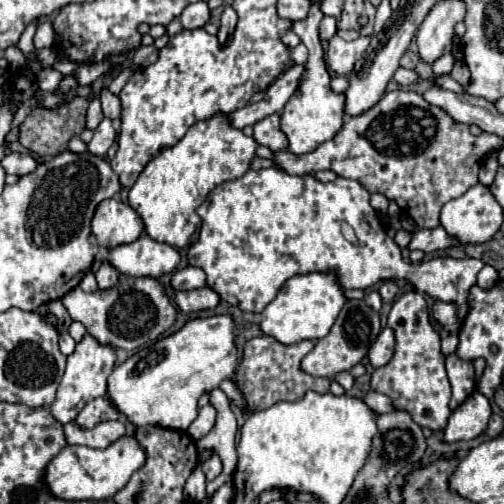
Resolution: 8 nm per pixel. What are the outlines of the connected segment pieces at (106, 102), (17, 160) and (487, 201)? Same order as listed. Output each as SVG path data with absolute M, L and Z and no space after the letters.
M107 87L101 89L101 105L103 105L103 113L105 117L109 117L111 121L117 121L119 115L121 115L121 103L119 103L119 97L113 95Z
M11 153L7 155L3 161L1 161L1 167L7 171L7 173L15 173L15 175L29 175L31 171L35 171L39 163L33 159L33 155L29 153Z
M477 183L473 185L467 193L463 193L457 199L451 199L443 205L441 209L441 225L445 227L445 231L451 237L457 237L463 245L467 243L485 243L489 241L501 227L503 223L503 209L499 207L499 203L495 201L495 197L491 195L489 187Z

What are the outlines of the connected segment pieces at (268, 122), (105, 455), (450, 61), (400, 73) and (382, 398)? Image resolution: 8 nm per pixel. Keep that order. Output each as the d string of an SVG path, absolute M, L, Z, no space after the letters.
M275 113L275 115L269 115L269 117L261 119L253 127L255 129L253 137L257 139L257 143L269 147L273 153L279 153L279 151L287 149L287 137L283 135L283 131L279 127L279 119L281 119L281 115Z
M123 435L115 443L111 443L105 449L91 449L81 445L69 445L61 449L59 455L51 459L45 471L45 483L49 485L51 493L59 499L67 501L81 501L81 499L109 499L119 489L123 489L129 481L129 477L143 467L145 463L143 447L139 447L139 441L133 435Z
M451 53L441 55L441 57L435 59L435 63L433 63L433 73L435 73L435 75L445 75L445 73L449 73L449 71L453 69L453 65L455 65L455 59L453 59Z
M397 69L397 73L393 75L393 79L399 83L399 85L403 85L403 87L407 87L407 85L413 85L413 83L417 83L417 79L419 79L419 75L415 73L415 71L409 71L409 69Z
M369 391L365 395L365 403L377 413L391 413L393 411L393 401L387 395L381 395L381 393L375 393L375 391Z

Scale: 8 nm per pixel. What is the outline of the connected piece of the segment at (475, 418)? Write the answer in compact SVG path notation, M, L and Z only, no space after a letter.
M471 393L449 417L445 427L445 441L471 441L481 435L491 417L489 401L481 393Z

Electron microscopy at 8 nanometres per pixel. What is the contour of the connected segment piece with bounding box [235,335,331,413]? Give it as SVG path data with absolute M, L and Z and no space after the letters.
M267 335L247 341L243 359L241 359L237 375L235 375L235 385L241 389L241 393L247 401L247 409L251 413L265 409L265 393L267 393L267 407L271 407L279 401L301 399L307 391L317 391L317 393L329 391L329 383L331 383L329 379L307 375L299 367L301 359L311 351L311 347L313 347L313 341L309 341L309 339L295 343L295 345L283 345L277 339L267 337Z

